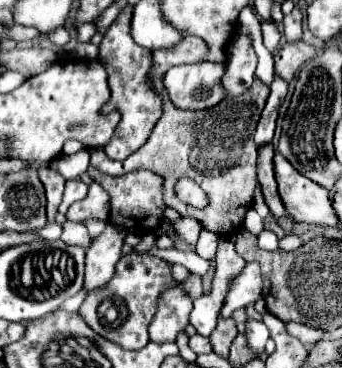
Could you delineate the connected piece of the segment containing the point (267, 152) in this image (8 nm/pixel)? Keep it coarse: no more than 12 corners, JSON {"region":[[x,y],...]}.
{"region":[[273,145],[257,151],[257,181],[275,217],[285,215],[273,173]]}

